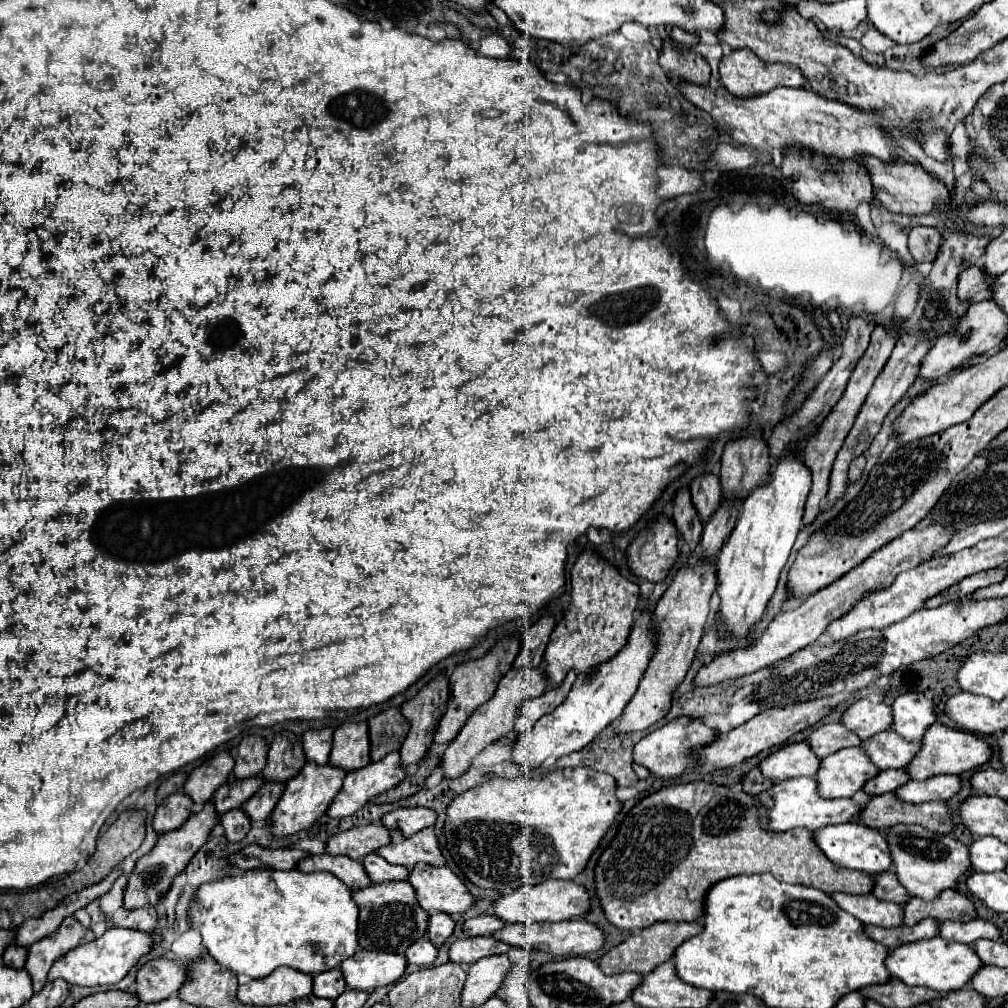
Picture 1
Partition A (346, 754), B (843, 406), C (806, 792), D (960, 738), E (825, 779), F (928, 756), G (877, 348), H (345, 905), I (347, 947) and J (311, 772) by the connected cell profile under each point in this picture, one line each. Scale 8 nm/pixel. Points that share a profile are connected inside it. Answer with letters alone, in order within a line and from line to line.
A
B G
C
D F
E
H I
J

